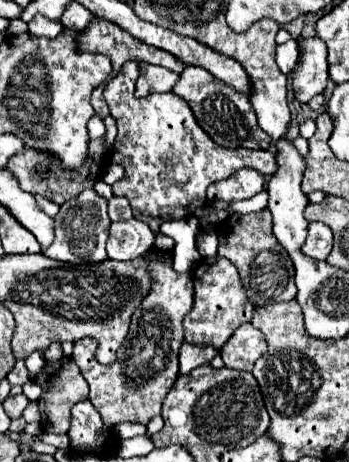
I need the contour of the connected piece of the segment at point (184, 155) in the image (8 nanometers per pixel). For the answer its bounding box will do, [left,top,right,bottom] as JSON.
[105,62,277,232]

